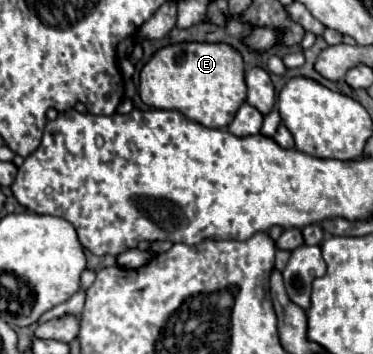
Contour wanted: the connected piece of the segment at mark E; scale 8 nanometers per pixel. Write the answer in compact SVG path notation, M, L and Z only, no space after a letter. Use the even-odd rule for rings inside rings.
M173 43L159 49L141 69L139 97L153 109L177 109L191 121L223 129L245 101L243 57L227 43Z

